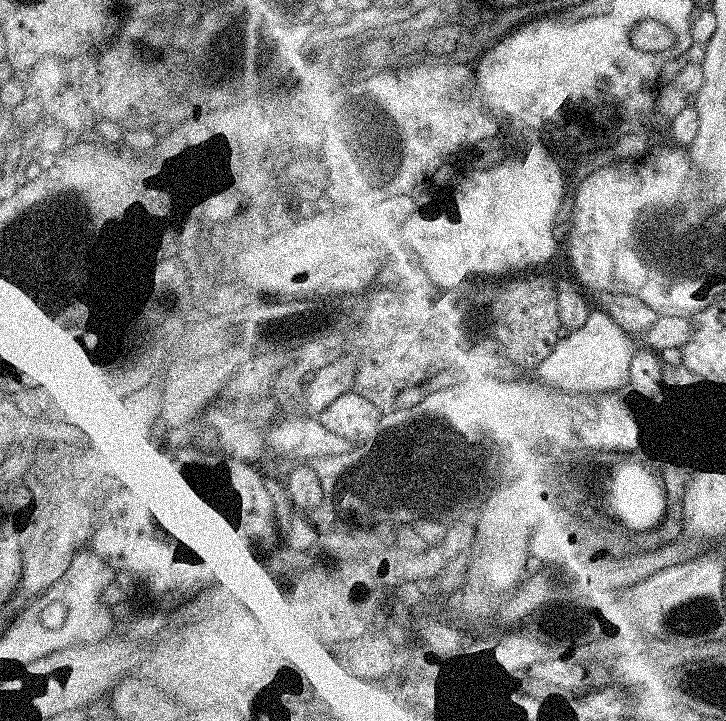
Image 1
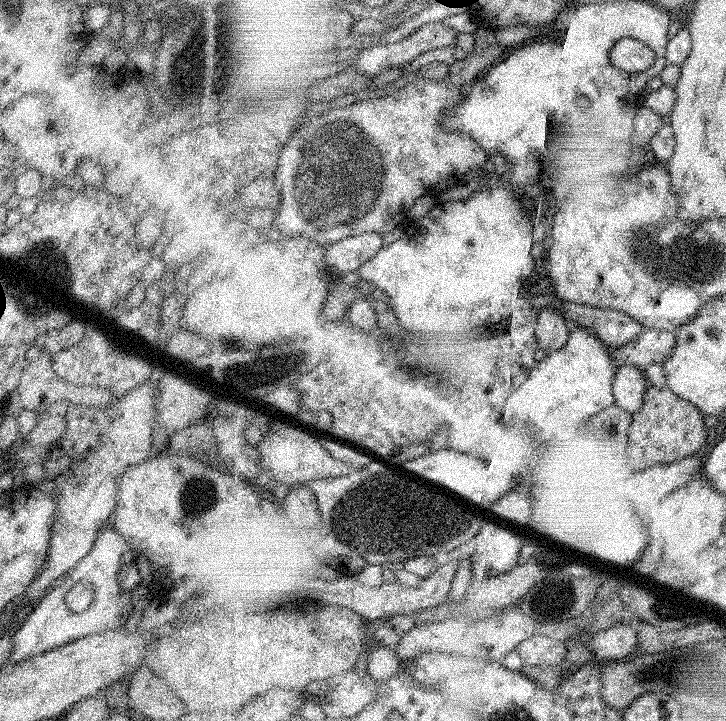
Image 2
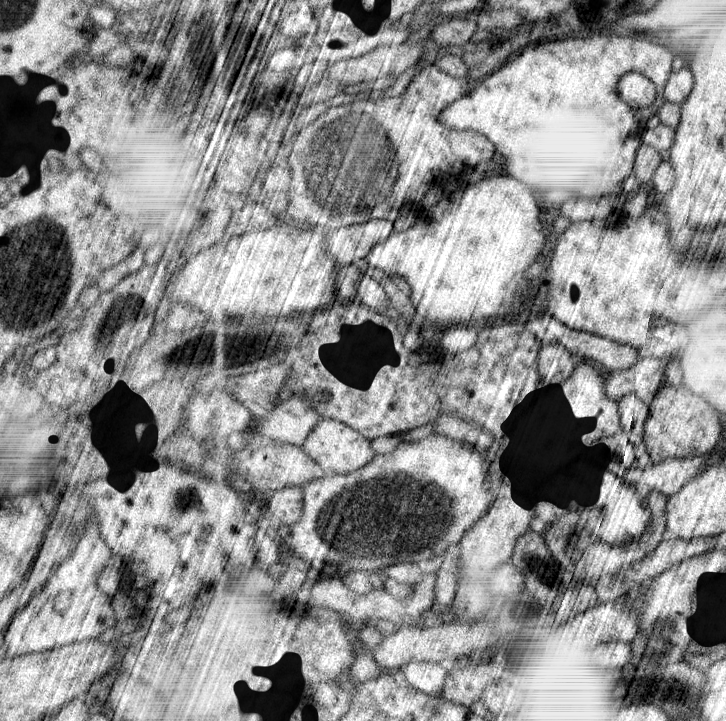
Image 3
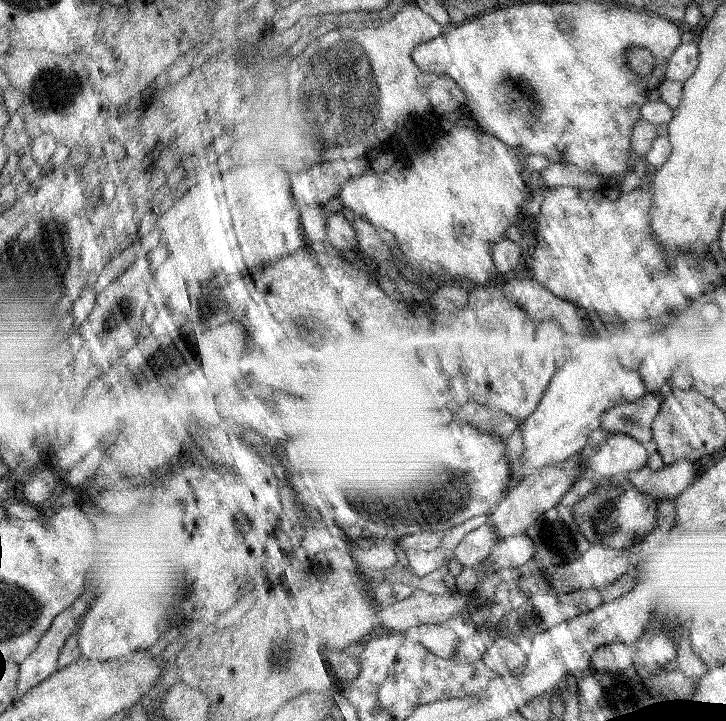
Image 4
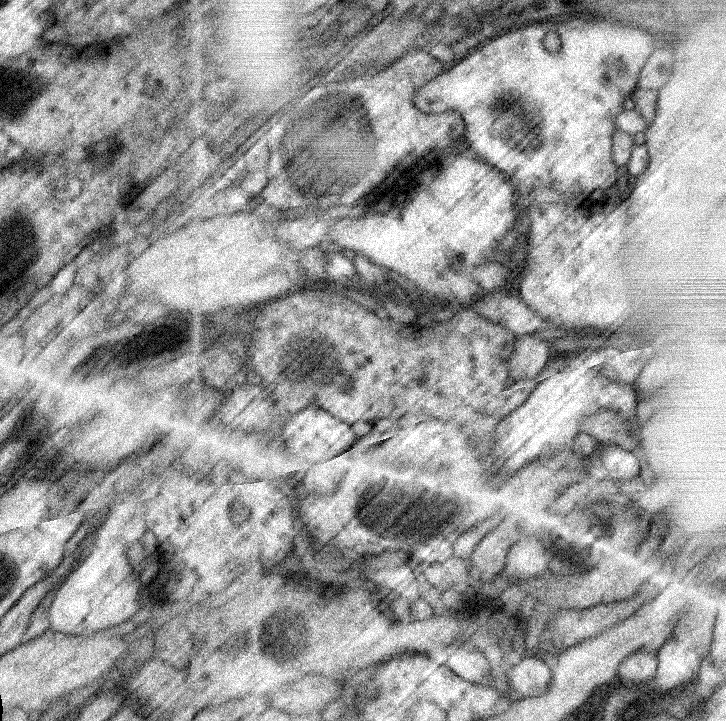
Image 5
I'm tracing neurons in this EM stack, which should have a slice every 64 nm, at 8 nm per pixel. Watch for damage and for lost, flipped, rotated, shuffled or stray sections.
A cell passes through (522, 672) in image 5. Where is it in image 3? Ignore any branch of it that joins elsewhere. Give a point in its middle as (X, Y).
(502, 699)

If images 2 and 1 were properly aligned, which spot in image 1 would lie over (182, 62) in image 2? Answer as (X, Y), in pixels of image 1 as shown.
(223, 39)

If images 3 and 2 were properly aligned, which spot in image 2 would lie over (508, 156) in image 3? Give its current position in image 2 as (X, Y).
(497, 163)

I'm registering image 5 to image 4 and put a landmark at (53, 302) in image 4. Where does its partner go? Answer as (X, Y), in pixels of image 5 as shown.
(31, 277)

